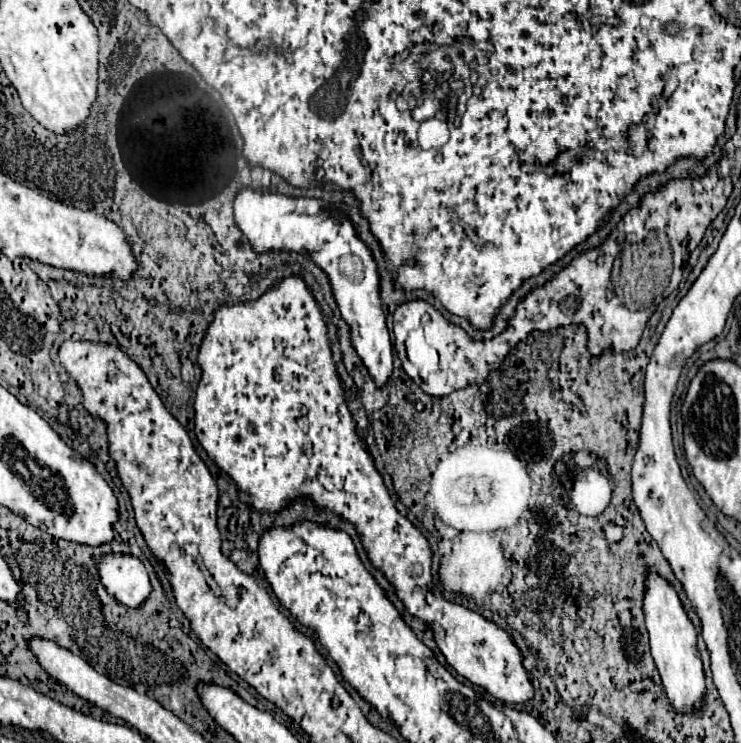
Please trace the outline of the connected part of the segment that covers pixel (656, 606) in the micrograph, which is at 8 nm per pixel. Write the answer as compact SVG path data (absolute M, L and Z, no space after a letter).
M656 573L646 577L646 595L644 595L644 615L646 627L650 633L650 649L656 663L656 669L662 677L664 693L670 701L670 707L678 715L700 713L706 705L706 679L702 669L702 659L696 649L696 631L690 623L676 591L668 585L666 579Z

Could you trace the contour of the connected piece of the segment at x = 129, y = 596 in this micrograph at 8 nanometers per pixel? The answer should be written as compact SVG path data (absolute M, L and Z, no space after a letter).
M104 555L98 569L106 591L122 605L140 607L152 593L152 583L144 563L132 555Z

